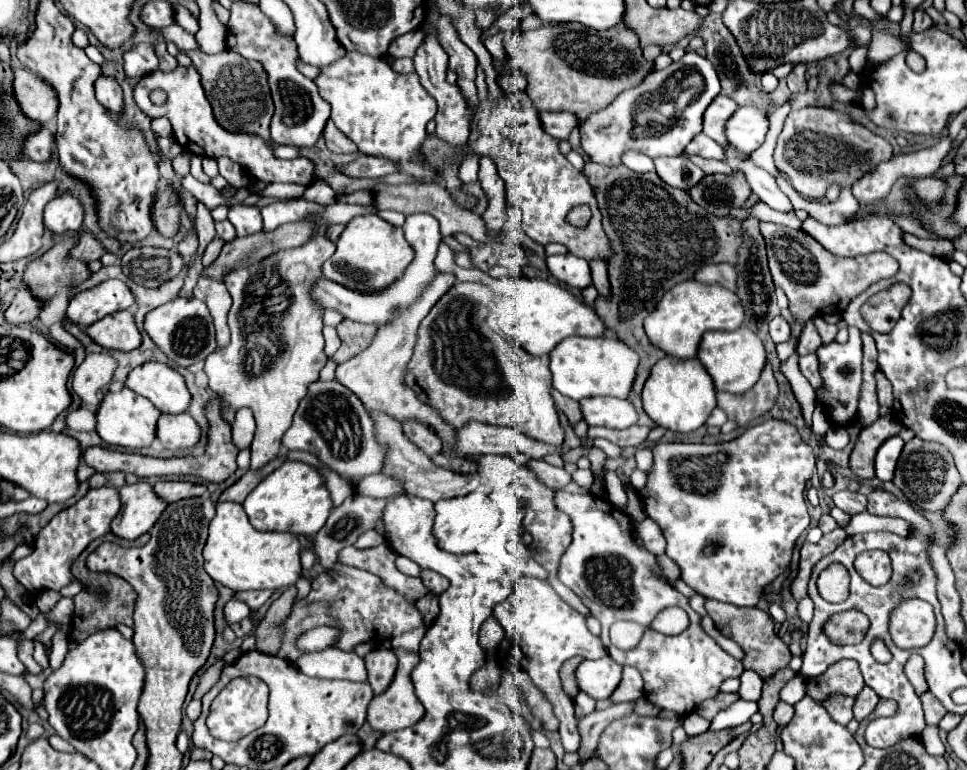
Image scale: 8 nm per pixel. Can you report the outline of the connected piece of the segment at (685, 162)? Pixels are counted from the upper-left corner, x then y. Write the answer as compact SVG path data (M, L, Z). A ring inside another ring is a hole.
M683 156L655 158L655 170L659 178L663 178L663 182L681 190L693 188L705 176L701 168L697 168L689 158L683 158Z

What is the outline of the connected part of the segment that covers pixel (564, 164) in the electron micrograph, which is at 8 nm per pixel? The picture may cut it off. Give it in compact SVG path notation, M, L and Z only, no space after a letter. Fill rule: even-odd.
M503 92L493 112L509 112L513 116L511 144L503 144L493 152L499 176L505 180L507 204L517 206L523 212L523 232L537 244L559 242L567 250L585 260L609 262L613 256L613 246L602 226L602 215L595 204L595 196L587 184L587 178L575 170L567 158L559 152L557 140L547 136L539 124L539 112L533 108L529 96ZM587 204L591 208L591 220L583 228L571 226L565 218L575 208Z

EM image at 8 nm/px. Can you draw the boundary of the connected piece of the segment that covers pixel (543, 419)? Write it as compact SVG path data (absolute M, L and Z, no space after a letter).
M455 282L419 324L417 344L407 366L405 384L415 390L419 400L437 408L439 414L455 428L463 428L469 422L509 426L529 438L561 446L563 428L559 424L559 416L551 398L553 386L549 356L527 356L527 352L523 352L519 344L511 344L507 336L499 336L487 326L487 306L493 298L493 292L479 282Z

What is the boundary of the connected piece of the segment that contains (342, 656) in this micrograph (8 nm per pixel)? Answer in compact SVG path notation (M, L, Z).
M327 648L323 652L303 654L295 666L315 678L327 680L349 680L349 682L367 682L365 660L355 652L343 652L339 648Z

